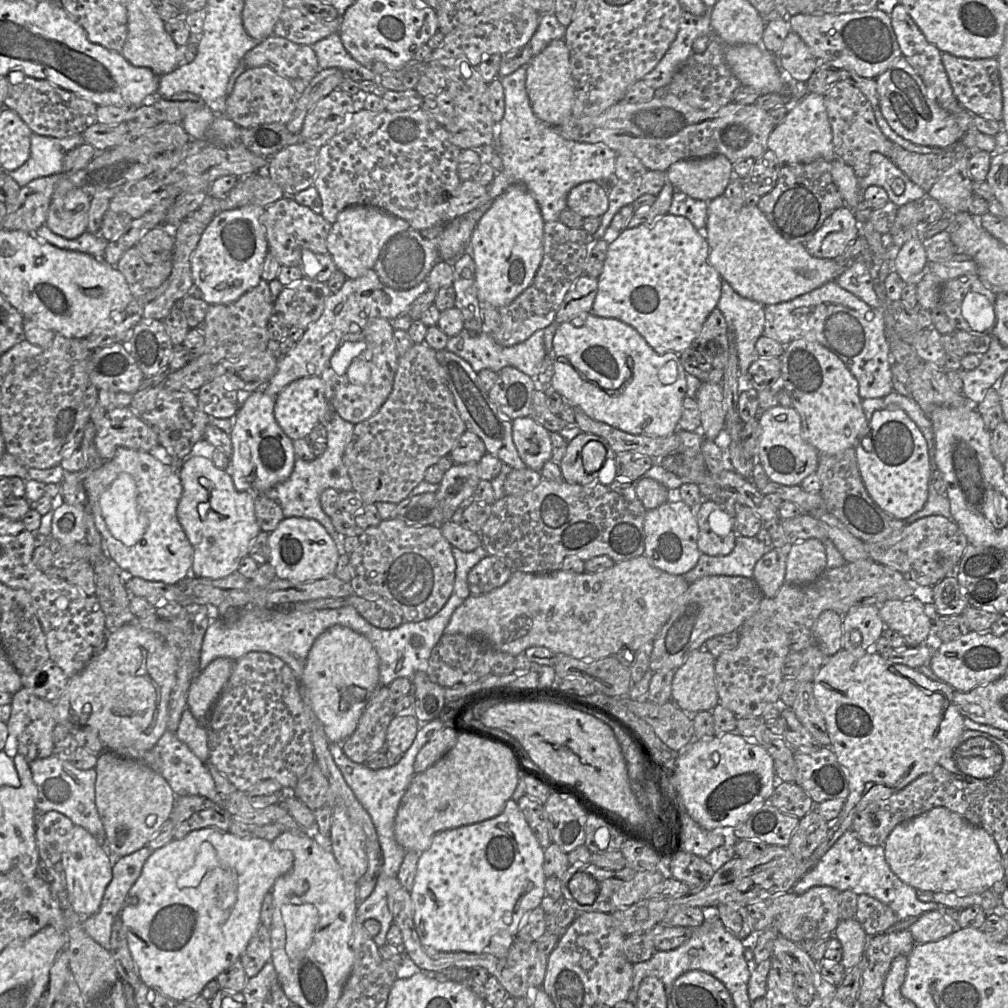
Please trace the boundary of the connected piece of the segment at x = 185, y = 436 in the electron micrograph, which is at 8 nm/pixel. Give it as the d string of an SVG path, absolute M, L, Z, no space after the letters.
M163 386L138 390L130 403L132 411L157 433L159 444L167 454L177 461L190 456L193 446L204 438L209 423L209 415L199 406L196 392L175 391Z

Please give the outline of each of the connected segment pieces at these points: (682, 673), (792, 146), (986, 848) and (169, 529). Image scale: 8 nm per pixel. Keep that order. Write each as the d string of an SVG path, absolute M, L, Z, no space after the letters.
M696 649L675 670L671 700L683 711L693 715L711 711L719 703L715 682L716 658L706 649Z
M811 92L790 107L784 120L772 130L767 145L768 150L775 154L781 166L812 163L818 159L832 162L836 158L832 139L833 134L824 105L824 97Z
M944 807L932 808L898 824L884 848L891 871L916 890L977 894L1005 880L1001 854L993 837Z
M120 447L114 457L85 475L83 485L94 524L103 540L103 551L125 576L175 585L188 577L193 560L193 547L177 518L177 507L183 487L178 469L163 463L151 452Z

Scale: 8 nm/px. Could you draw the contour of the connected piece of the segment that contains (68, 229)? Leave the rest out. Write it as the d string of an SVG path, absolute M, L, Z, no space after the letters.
M68 180L60 182L52 195L46 226L55 234L75 239L87 231L91 197Z

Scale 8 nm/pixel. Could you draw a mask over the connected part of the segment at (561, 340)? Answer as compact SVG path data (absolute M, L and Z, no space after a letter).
M579 314L569 322L558 325L553 338L553 376L551 379L552 387L563 397L565 397L572 405L579 406L591 418L605 422L622 431L647 436L669 436L676 433L678 423L682 415L682 403L686 396L686 371L682 367L679 355L674 352L665 354L656 353L638 333L636 329L630 325L617 320L615 318L604 318L588 314Z

